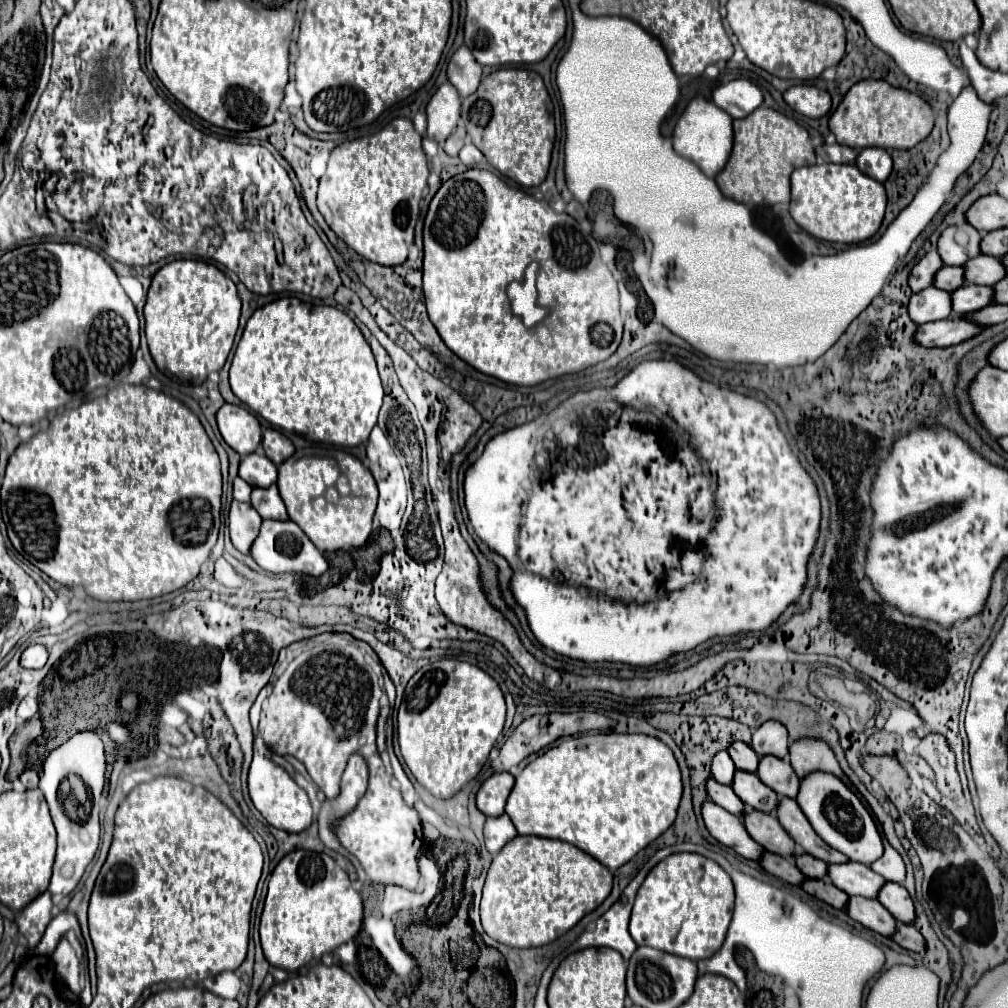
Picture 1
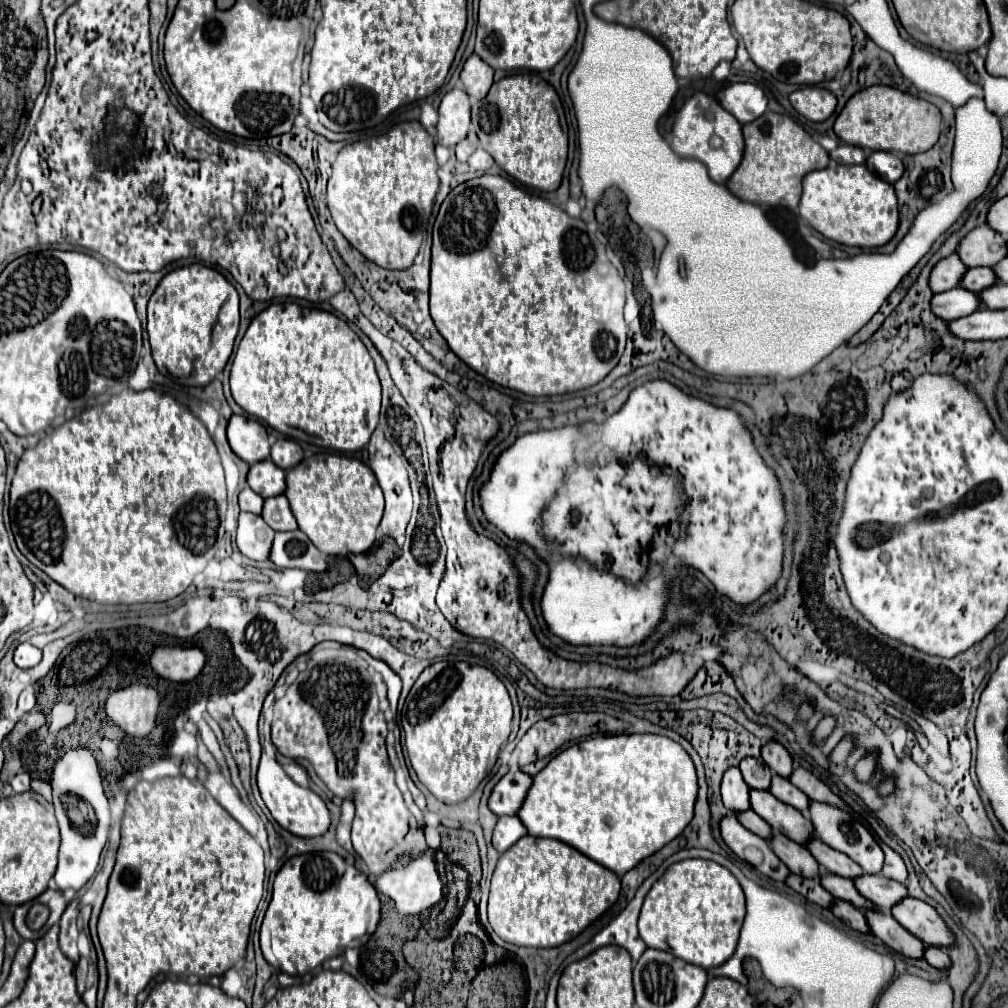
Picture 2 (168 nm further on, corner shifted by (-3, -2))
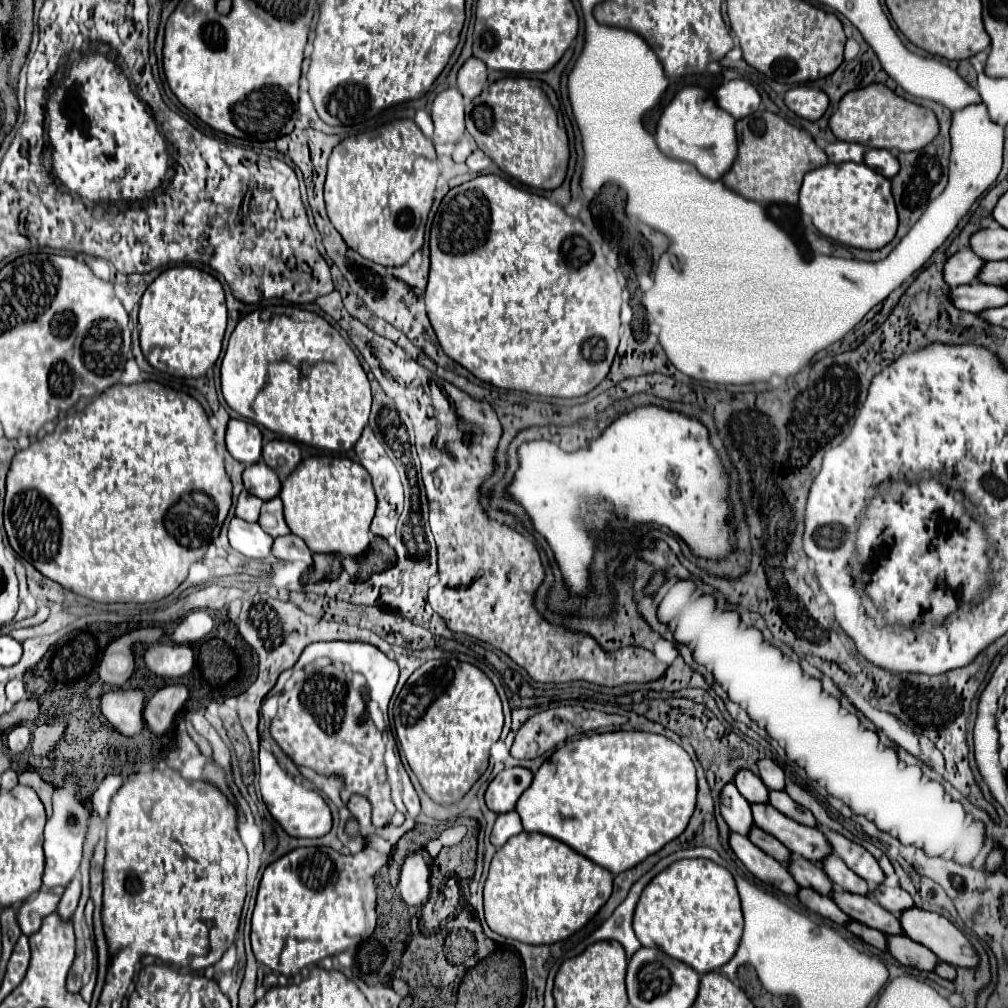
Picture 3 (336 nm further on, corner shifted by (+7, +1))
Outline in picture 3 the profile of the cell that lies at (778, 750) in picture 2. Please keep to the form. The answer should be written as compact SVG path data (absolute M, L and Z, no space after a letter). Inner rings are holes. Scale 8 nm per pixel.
M772 759L758 761L758 775L768 789L772 789L772 791L784 789L784 771Z

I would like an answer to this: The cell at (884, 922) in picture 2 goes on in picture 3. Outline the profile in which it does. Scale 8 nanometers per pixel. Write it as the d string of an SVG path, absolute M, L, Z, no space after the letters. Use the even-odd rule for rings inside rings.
M888 937L888 951L904 967L914 967L920 971L934 971L938 957L924 945L912 941L910 937Z

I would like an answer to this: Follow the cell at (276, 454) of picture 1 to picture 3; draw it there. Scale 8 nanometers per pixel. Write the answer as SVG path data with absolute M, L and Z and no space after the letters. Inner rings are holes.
M274 439L264 445L262 457L264 457L264 463L278 473L280 479L286 479L286 475L290 475L302 461L302 451L292 441Z

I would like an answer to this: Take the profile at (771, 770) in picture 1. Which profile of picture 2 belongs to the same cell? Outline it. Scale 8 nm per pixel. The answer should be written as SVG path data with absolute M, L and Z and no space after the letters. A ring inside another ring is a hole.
M772 774L770 792L772 792L778 800L782 800L782 802L794 806L796 810L800 810L802 814L808 814L810 798L806 798L806 794L802 794L802 790L798 790L788 778L782 778L780 774Z

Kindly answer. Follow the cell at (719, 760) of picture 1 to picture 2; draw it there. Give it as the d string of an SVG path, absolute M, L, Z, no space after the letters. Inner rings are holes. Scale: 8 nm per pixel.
M736 766L726 770L726 774L722 776L720 792L722 792L722 802L730 812L742 812L750 808L748 786Z

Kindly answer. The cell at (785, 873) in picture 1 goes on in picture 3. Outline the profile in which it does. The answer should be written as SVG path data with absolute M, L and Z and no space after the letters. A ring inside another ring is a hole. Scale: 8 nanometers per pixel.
M800 889L798 893L798 899L814 913L820 913L822 917L838 923L838 925L848 925L850 923L850 917L830 899L830 897L824 897L820 893L816 893L814 889Z

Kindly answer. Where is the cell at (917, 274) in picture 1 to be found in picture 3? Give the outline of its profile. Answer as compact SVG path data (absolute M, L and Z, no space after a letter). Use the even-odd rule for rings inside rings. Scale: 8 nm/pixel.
M960 249L944 265L944 279L950 287L968 285L978 279L978 269L984 267L984 263L986 261L980 259L976 253L972 253L970 249Z

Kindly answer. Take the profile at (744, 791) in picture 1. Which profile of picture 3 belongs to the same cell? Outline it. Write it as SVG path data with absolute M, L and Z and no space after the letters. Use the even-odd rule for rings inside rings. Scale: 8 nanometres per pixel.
M752 805L752 813L754 823L762 831L774 835L792 853L812 859L812 863L820 863L832 853L832 847L820 829L800 825L770 805Z

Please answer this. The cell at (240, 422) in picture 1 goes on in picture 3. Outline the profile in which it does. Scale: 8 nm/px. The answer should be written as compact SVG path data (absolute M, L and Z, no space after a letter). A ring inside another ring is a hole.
M230 419L226 431L226 445L234 459L252 465L262 457L262 433L260 429L242 419Z

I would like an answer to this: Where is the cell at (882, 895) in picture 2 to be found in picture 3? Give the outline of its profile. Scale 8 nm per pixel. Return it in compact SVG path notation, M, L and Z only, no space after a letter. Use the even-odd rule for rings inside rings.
M878 885L878 887L874 887L874 895L876 895L874 899L876 899L886 911L890 911L890 913L894 913L894 915L902 915L902 911L912 909L912 905L914 905L912 897L910 897L904 889L900 889L900 887Z

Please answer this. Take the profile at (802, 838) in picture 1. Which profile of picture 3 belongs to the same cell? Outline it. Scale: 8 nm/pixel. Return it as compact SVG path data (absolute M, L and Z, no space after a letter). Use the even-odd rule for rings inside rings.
M828 855L822 865L824 865L826 875L830 877L830 881L832 881L836 887L840 887L840 889L844 889L844 891L848 891L848 893L854 893L854 895L872 897L872 891L874 891L874 889L872 889L868 883L864 883L864 879L860 879L856 873L848 871L848 867L844 865L844 861L842 861L840 857Z

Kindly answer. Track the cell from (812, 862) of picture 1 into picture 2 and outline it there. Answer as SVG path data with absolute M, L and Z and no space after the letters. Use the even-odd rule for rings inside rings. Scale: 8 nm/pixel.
M826 872L826 874L820 874L820 884L822 884L834 898L848 900L848 902L852 902L852 904L858 906L858 908L870 906L870 902L856 892L852 880L848 880L848 878L842 878L842 876L838 876L838 874Z

